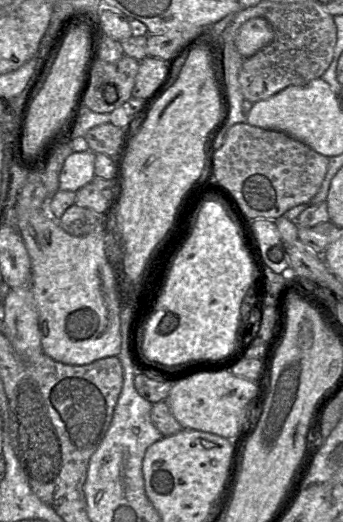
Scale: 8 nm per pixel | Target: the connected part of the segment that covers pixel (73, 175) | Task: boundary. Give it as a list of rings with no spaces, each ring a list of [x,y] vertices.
[[[91,150],[72,152],[65,160],[59,175],[59,189],[77,192],[93,181],[95,153]]]

